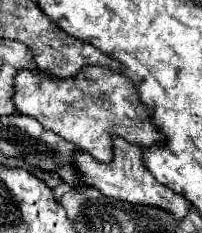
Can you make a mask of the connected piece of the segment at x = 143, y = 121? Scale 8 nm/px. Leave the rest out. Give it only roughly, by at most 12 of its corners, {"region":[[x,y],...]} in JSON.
{"region":[[16,76],[16,110],[112,162],[114,136],[158,142],[132,80]]}

